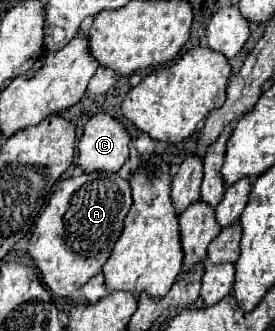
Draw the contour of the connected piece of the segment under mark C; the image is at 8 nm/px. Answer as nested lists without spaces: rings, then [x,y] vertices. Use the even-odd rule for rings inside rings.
[[[96,114],[88,120],[78,142],[78,164],[86,172],[110,170],[116,172],[128,158],[130,134],[110,114]]]

